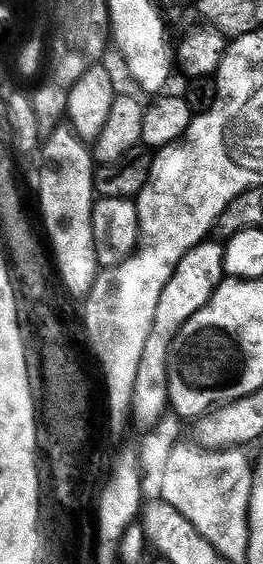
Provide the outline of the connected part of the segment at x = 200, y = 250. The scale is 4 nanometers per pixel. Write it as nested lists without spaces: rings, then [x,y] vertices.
[[[200,243],[191,249],[179,262],[176,262],[174,274],[168,278],[158,300],[154,321],[146,339],[138,367],[137,379],[152,378],[160,382],[168,380],[169,354],[173,341],[188,319],[208,304],[217,285],[217,280],[224,276],[222,244]]]

